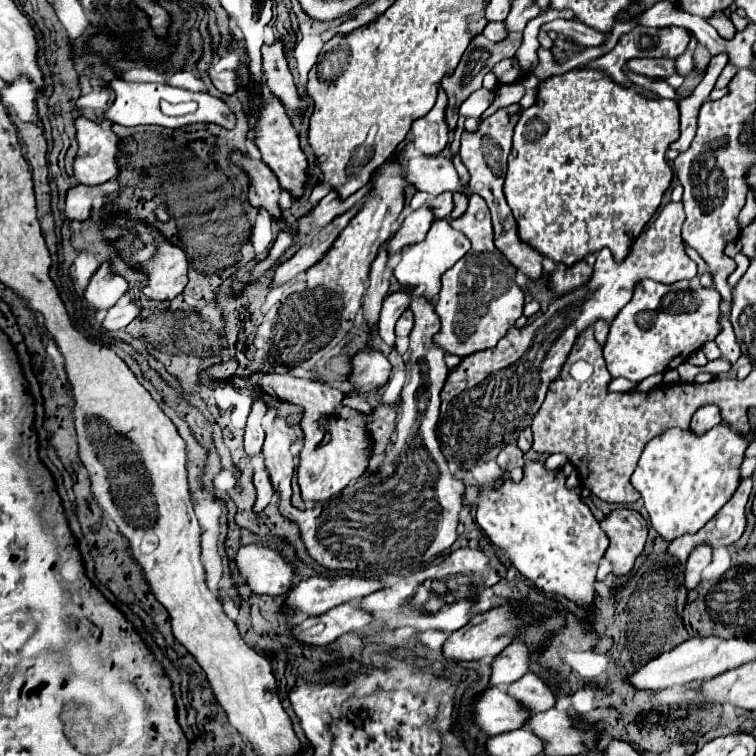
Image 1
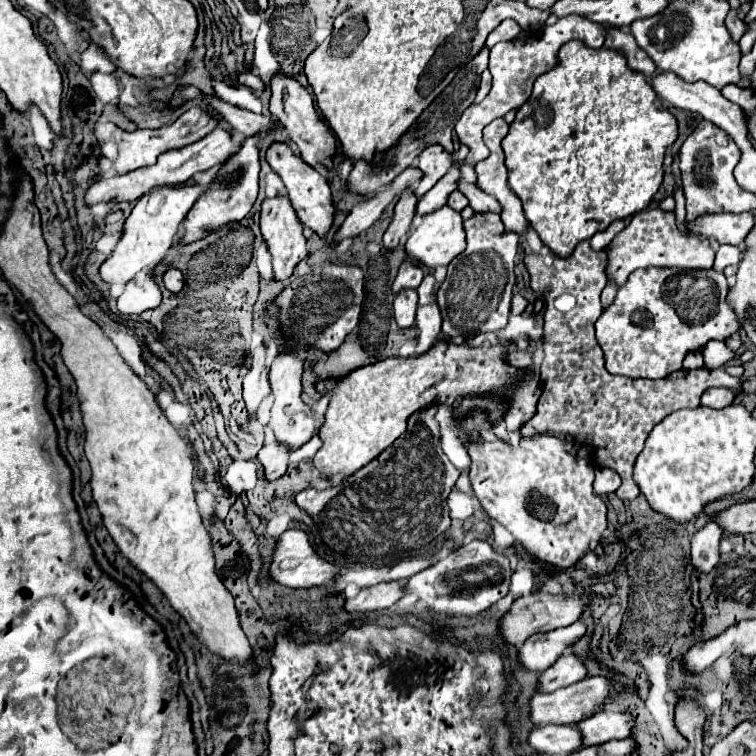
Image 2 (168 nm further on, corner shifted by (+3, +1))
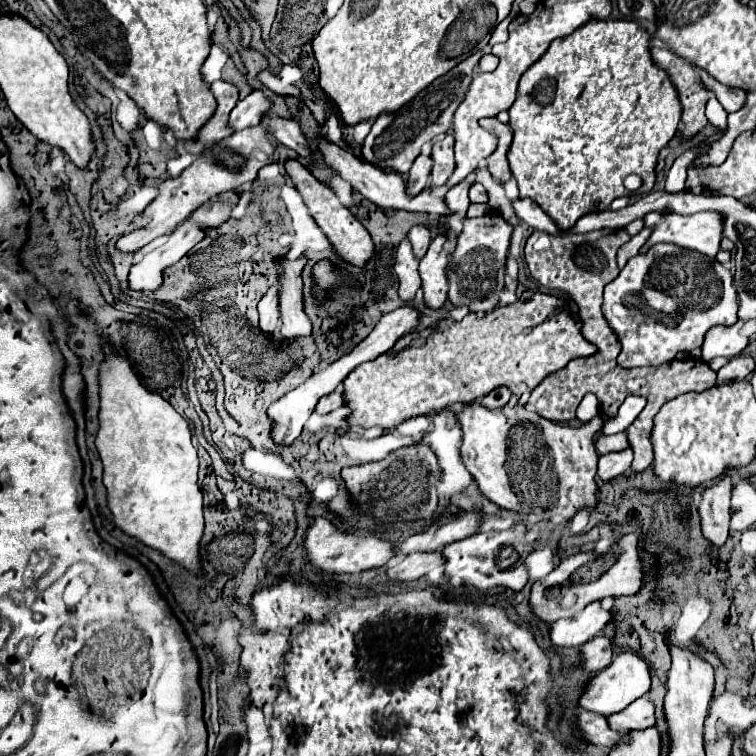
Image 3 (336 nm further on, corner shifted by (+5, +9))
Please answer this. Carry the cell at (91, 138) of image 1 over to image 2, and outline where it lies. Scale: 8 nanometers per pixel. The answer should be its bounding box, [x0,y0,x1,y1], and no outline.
[94,106,218,174]

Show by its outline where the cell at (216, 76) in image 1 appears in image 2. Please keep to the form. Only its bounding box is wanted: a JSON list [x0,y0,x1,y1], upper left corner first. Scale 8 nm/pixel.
[238,74,266,90]

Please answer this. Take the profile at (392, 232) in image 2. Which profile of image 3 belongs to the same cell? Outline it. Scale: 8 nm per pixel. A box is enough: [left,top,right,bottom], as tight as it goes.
[408,144,432,196]

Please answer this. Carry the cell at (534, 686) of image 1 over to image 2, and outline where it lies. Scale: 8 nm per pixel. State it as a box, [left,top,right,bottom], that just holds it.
[540,652,588,692]

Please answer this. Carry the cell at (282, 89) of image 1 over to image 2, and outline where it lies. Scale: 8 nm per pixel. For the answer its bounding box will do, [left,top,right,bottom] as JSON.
[270,74,336,170]

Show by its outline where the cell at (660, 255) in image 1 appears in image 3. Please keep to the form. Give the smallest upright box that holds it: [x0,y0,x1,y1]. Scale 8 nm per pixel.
[640,212,722,258]

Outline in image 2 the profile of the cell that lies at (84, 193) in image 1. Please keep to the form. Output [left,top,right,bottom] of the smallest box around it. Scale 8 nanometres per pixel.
[86,128,242,206]

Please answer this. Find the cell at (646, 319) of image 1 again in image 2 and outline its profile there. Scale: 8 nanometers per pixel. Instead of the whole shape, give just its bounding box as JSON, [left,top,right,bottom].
[596,268,740,378]

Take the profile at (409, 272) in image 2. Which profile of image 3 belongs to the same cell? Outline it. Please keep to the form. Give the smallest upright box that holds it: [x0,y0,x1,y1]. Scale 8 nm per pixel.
[408,224,432,260]

